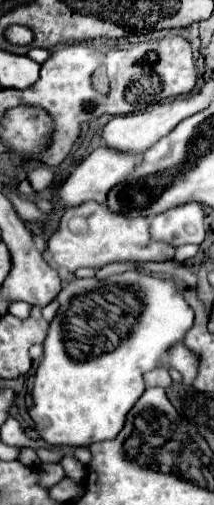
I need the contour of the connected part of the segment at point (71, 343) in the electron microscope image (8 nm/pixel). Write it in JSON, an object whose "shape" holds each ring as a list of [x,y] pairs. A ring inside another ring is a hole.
{"shape":[[[127,271],[127,273],[121,273],[121,275],[113,275],[105,281],[97,281],[95,277],[93,279],[75,279],[71,281],[61,293],[59,293],[59,311],[55,315],[55,319],[51,321],[51,327],[49,327],[49,333],[43,341],[43,347],[45,347],[45,355],[43,355],[43,361],[41,365],[37,367],[37,373],[35,373],[35,383],[33,383],[33,391],[31,391],[31,397],[33,397],[33,405],[27,409],[29,417],[33,419],[35,423],[35,429],[39,433],[39,437],[49,443],[49,445],[67,445],[67,447],[89,447],[91,443],[97,443],[97,441],[105,441],[105,439],[115,439],[117,433],[123,429],[123,423],[125,423],[125,415],[129,413],[129,409],[135,405],[135,401],[143,395],[145,391],[145,383],[143,383],[143,373],[157,367],[159,365],[159,357],[175,343],[179,343],[185,333],[189,331],[189,327],[193,325],[193,309],[187,305],[187,301],[183,299],[183,295],[175,289],[175,285],[171,281],[161,281],[161,279],[153,279],[153,277],[147,277],[147,275],[139,275],[137,271]]]}

